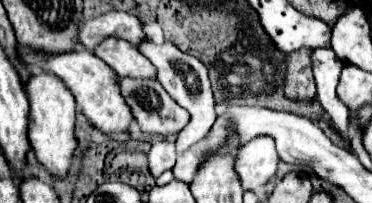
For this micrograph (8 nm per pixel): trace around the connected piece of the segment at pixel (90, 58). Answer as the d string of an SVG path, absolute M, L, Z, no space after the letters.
M21 48L21 58L23 62L35 70L45 70L45 72L53 72L55 76L59 76L65 86L71 90L71 94L75 96L81 112L87 116L87 120L101 130L103 134L111 136L111 138L125 138L129 134L131 122L135 120L131 114L129 104L125 102L123 94L121 94L121 84L119 84L119 76L103 62L99 60L93 52L89 50L75 50L71 54L57 54L57 56L45 56L41 52L35 52L31 48Z

